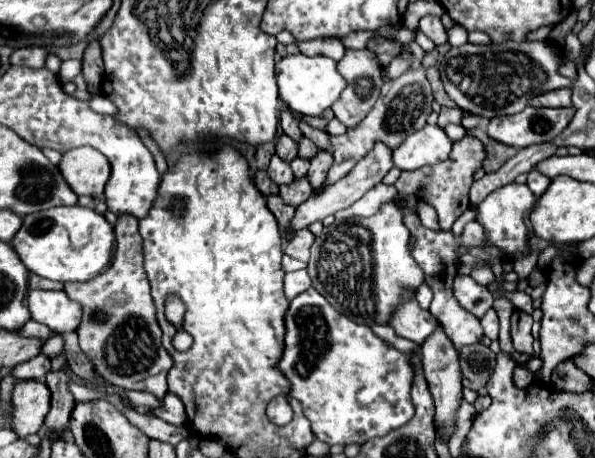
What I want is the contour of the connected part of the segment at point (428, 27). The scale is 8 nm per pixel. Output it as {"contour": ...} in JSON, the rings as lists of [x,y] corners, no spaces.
{"contour":[[[423,16],[419,20],[419,30],[425,36],[429,36],[437,46],[441,46],[441,44],[447,42],[447,34],[445,34],[445,28],[443,28],[439,16]]]}

